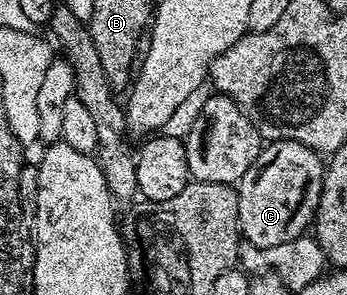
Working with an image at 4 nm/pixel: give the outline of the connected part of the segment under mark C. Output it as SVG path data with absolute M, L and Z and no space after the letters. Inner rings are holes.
M291 140L267 143L236 185L241 239L257 248L271 248L307 235L318 210L323 175L323 157L308 146Z

